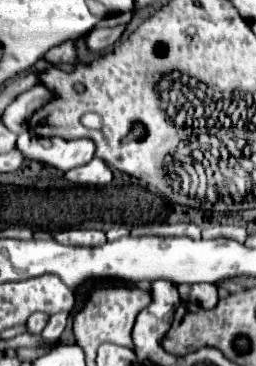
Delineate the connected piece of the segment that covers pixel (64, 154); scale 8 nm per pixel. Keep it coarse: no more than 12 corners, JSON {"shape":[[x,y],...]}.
{"shape":[[30,131],[16,147],[26,159],[70,171],[96,149],[90,139],[44,139]]}

